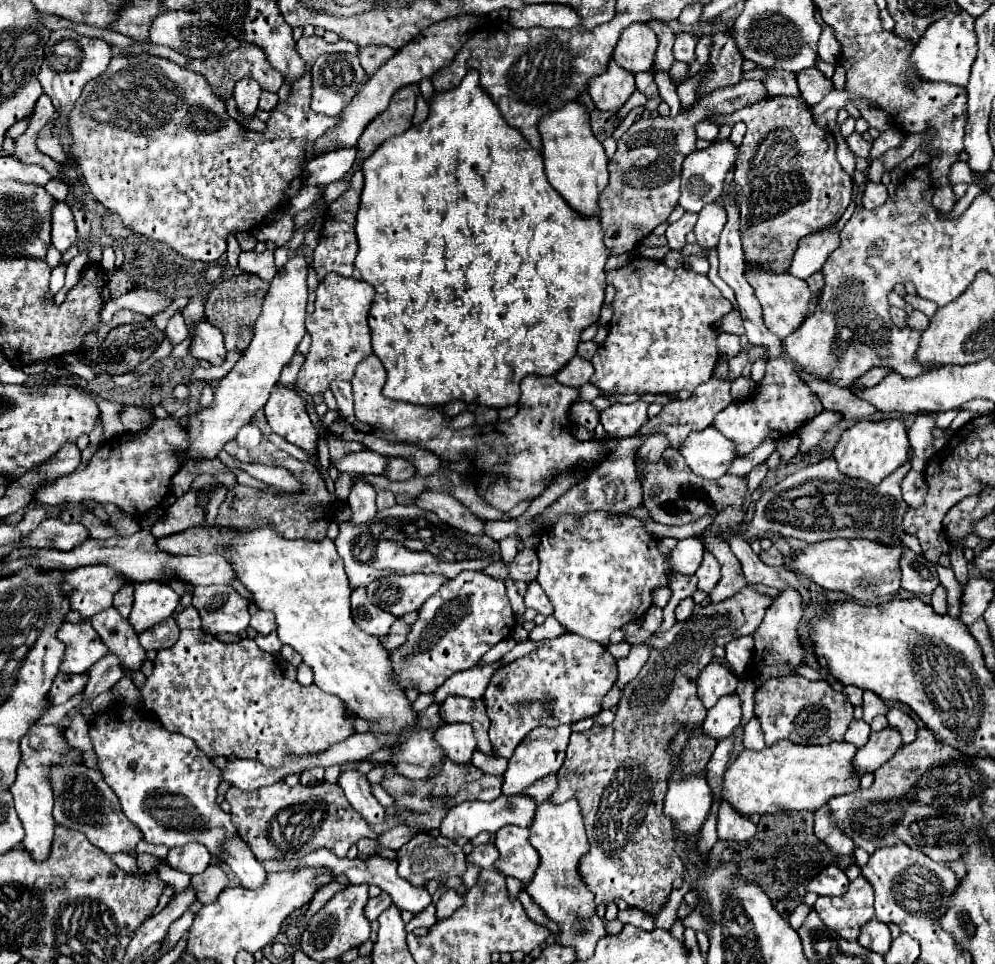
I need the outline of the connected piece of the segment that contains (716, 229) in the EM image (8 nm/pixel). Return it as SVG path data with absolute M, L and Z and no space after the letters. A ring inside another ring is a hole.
M709 204L705 206L705 210L699 212L699 220L695 224L695 238L697 238L697 244L703 248L703 252L707 254L709 250L717 248L717 242L719 242L719 234L723 230L727 222L727 214L725 214L725 208L719 206L719 204Z

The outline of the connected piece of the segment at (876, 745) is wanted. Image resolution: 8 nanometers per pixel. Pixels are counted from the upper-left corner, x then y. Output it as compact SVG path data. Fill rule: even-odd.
M893 726L871 732L869 742L855 754L855 768L861 772L875 772L901 748L901 744L901 734Z

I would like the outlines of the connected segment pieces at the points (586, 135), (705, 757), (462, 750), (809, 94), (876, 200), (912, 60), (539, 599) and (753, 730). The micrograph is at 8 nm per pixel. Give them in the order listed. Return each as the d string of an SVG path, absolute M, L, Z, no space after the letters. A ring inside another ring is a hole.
M567 102L557 114L549 114L541 120L541 138L543 138L543 158L545 172L553 188L561 192L565 202L583 216L597 216L599 194L609 184L607 156L601 142L593 136L589 114L581 102Z
M753 586L743 588L733 598L709 604L703 608L701 620L687 620L685 628L679 632L675 642L665 650L651 650L649 660L633 678L619 700L615 722L609 726L595 724L589 732L573 732L571 742L567 746L567 758L557 772L559 784L557 792L561 800L575 798L581 806L581 814L585 818L585 826L589 830L591 850L585 858L581 858L581 876L593 894L597 896L597 904L607 904L609 900L623 898L629 906L649 912L651 916L659 914L669 902L669 894L673 890L673 880L685 874L685 862L677 854L675 838L673 838L673 822L663 814L663 802L667 792L669 776L673 774L673 762L681 762L681 774L697 776L705 770L713 750L717 746L715 740L707 738L701 732L701 724L705 720L705 706L697 698L697 676L711 662L713 648L725 646L729 640L753 634L761 624L765 610L771 606L773 598L759 594ZM689 730L691 740L685 744L679 756L673 756L669 750L669 742L677 736L677 732Z
M443 724L435 732L435 740L447 750L447 758L457 764L469 764L473 752L477 750L469 724Z
M809 68L809 70L799 72L797 74L797 82L799 82L801 98L809 106L819 104L823 100L823 96L833 90L833 82L829 78L825 78L817 68Z
M867 182L865 186L865 192L863 192L863 206L865 208L877 208L881 204L885 204L887 200L887 188L883 184L873 184L873 182Z
M965 10L957 14L947 14L945 18L933 22L925 34L917 40L913 54L909 56L909 70L927 82L945 82L955 86L967 86L971 66L977 58L977 34L975 34L975 18L965 14Z
M529 582L527 594L525 594L525 606L527 608L535 608L543 616L551 616L553 614L553 606L551 606L547 594L541 590L539 582Z
M753 718L747 726L745 726L745 736L743 736L743 744L749 750L763 750L765 748L765 740L763 740L763 730L757 722L757 718Z

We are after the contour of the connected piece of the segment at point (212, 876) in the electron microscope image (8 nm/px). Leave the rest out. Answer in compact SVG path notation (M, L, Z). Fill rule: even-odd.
M211 864L203 874L197 874L191 878L191 886L197 894L197 900L201 904L211 904L217 900L217 896L223 892L223 888L227 886L229 878L225 874L225 870L217 864Z

